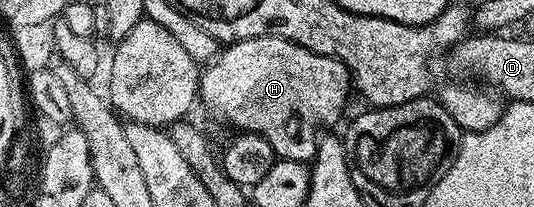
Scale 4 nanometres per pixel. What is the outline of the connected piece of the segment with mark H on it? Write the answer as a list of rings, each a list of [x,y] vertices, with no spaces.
[[[247,37],[243,41],[232,41],[226,47],[218,50],[218,56],[210,62],[199,74],[199,95],[198,100],[207,104],[207,109],[211,113],[216,113],[223,121],[228,121],[231,125],[236,125],[236,130],[256,133],[265,138],[269,143],[269,147],[273,147],[276,158],[285,160],[295,160],[306,163],[314,162],[317,152],[317,136],[315,132],[323,129],[326,125],[335,125],[339,121],[339,116],[343,113],[343,108],[347,105],[347,96],[352,96],[353,78],[351,72],[345,67],[345,63],[341,63],[336,57],[329,55],[321,55],[309,51],[305,47],[301,47],[297,43],[293,43],[289,39],[281,39],[280,37]]]

